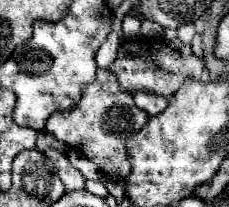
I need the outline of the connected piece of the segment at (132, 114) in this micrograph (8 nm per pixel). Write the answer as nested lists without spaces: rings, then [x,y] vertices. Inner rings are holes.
[[[101,68],[97,72],[97,80],[85,88],[83,98],[75,108],[53,112],[49,116],[45,132],[53,134],[59,142],[75,148],[87,160],[95,162],[103,174],[117,180],[125,180],[131,172],[125,144],[133,134],[137,134],[145,126],[147,120],[149,120],[147,112],[133,106],[133,96],[121,90],[113,72],[109,68]]]

